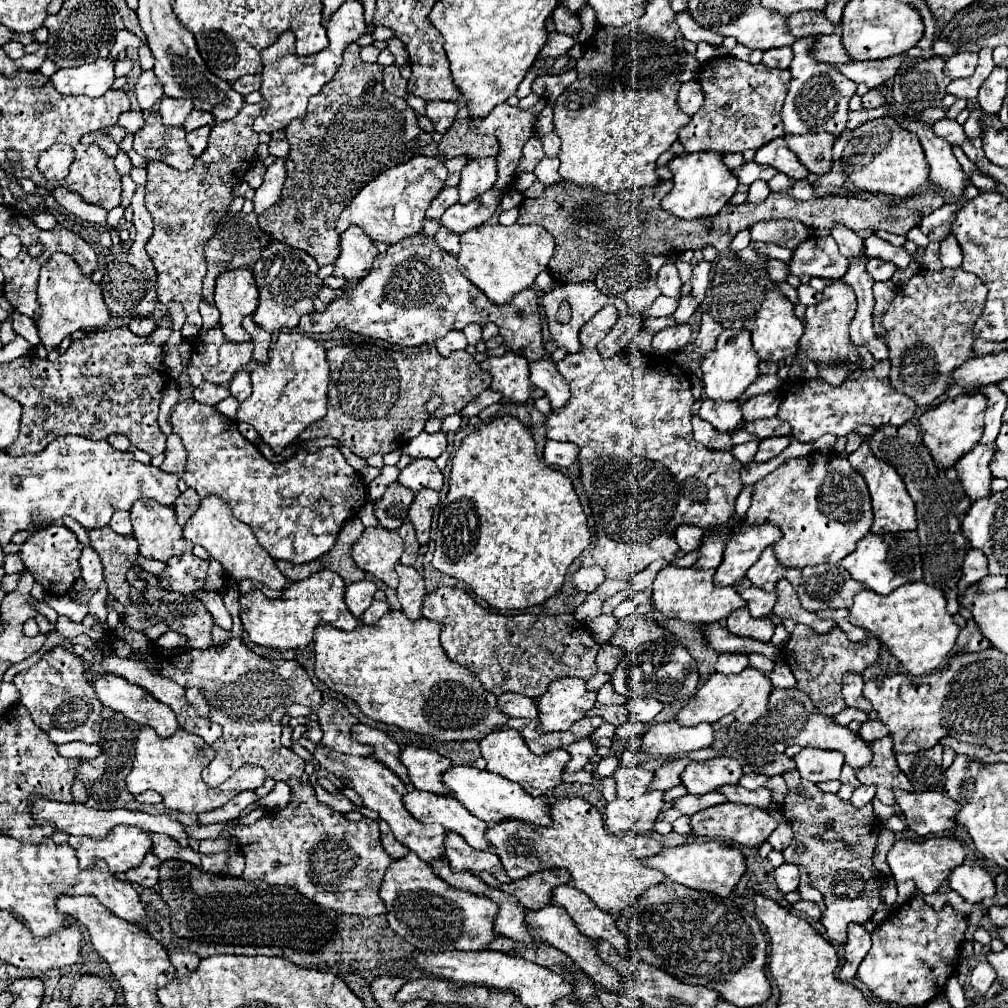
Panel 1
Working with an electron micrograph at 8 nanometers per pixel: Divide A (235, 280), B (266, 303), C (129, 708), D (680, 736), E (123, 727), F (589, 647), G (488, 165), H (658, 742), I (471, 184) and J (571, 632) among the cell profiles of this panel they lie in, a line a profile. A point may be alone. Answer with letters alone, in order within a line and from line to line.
A
B
C
D H
E
F J
G I

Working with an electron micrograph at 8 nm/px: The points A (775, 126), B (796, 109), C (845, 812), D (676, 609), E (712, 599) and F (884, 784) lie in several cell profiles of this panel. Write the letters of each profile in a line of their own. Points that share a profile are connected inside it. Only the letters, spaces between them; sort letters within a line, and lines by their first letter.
A
B
C
D E
F

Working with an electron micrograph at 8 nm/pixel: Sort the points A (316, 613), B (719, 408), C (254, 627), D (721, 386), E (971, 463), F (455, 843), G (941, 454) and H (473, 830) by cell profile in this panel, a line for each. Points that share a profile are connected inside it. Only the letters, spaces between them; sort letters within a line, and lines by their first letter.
A C
B
D
E
F
G
H

